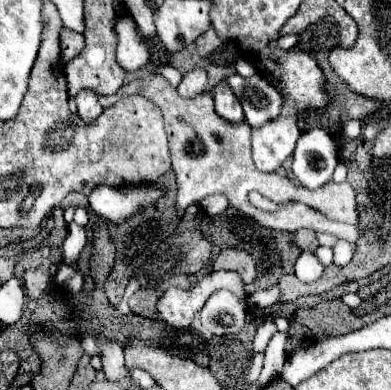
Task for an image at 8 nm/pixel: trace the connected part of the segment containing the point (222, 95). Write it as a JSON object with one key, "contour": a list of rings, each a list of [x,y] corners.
{"contour":[[[219,82],[213,88],[213,100],[215,100],[215,112],[229,120],[229,122],[241,122],[243,120],[243,110],[241,102],[233,94],[233,90],[227,86],[227,82]]]}

